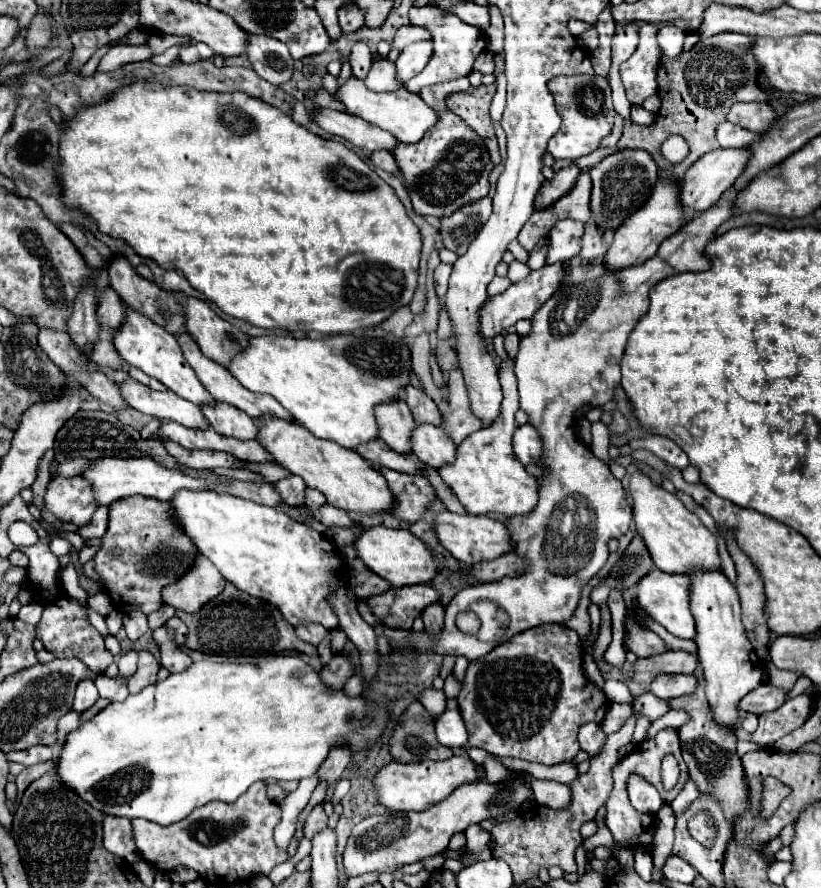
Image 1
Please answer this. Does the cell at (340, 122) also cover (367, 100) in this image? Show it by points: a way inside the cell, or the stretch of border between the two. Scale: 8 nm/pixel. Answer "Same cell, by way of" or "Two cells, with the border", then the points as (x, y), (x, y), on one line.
Two cells, with the border (345, 111), (346, 113), (357, 115), (364, 119), (364, 121), (368, 121), (368, 123), (391, 133), (399, 141), (399, 144)

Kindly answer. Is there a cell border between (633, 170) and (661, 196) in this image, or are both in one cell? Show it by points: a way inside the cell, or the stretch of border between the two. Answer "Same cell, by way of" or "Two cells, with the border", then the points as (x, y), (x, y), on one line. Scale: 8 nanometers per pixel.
Two cells, with the border (613, 234), (624, 224), (624, 221), (628, 220), (628, 217), (631, 217), (648, 202), (652, 191), (656, 188), (659, 176)

